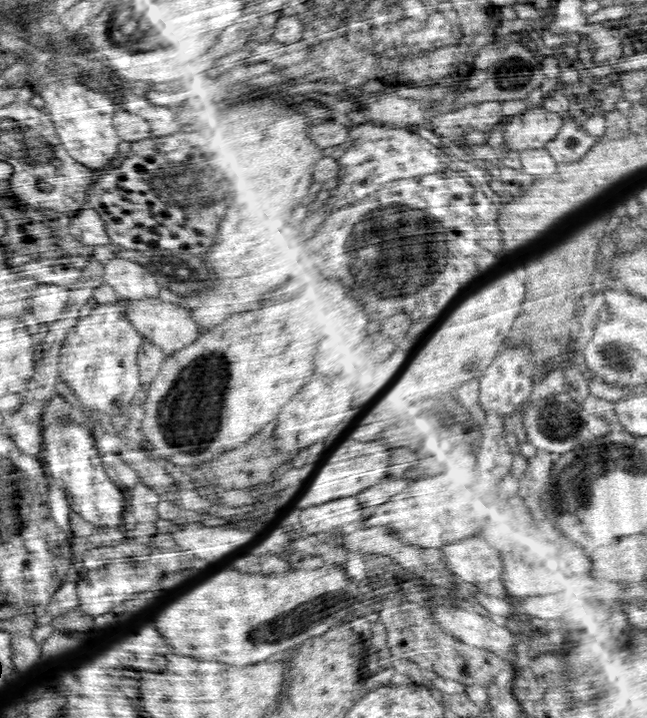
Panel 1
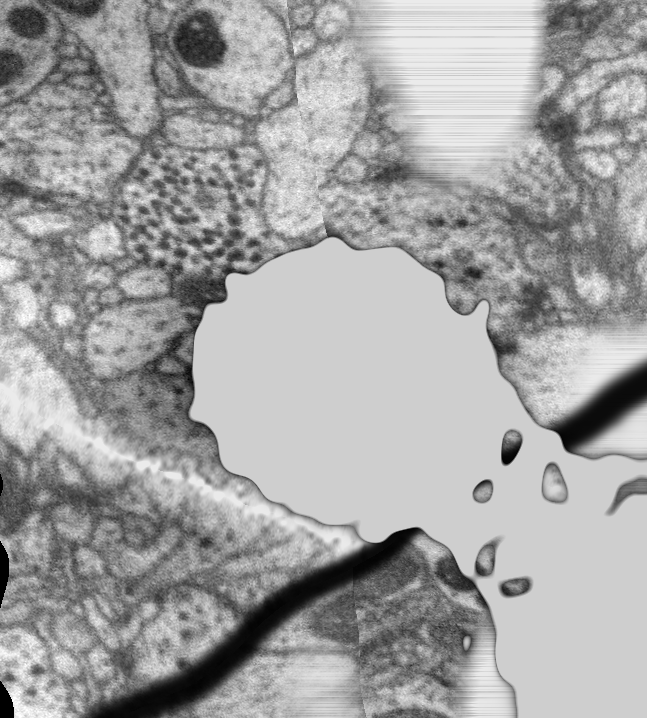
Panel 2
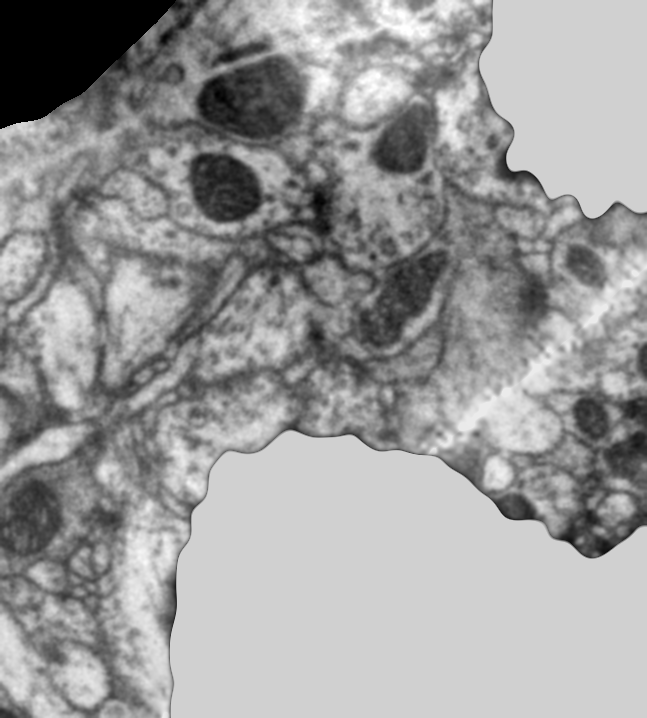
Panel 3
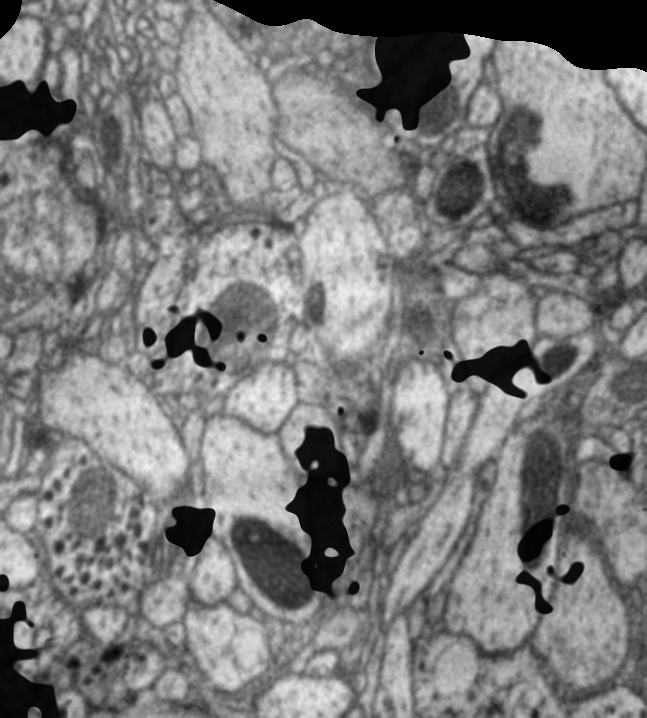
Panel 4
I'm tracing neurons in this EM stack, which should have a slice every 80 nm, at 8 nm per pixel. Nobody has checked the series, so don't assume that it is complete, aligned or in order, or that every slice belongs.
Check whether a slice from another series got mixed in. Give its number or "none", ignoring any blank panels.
3

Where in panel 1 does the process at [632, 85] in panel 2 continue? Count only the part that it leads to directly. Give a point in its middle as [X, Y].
[532, 130]

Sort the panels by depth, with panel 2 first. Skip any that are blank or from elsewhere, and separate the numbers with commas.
2, 4, 1

